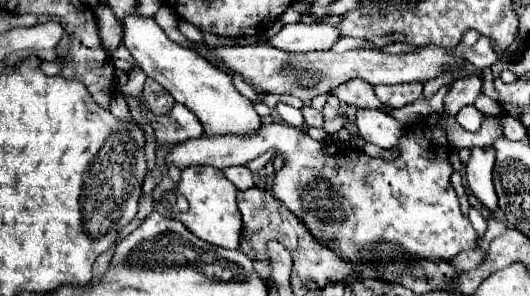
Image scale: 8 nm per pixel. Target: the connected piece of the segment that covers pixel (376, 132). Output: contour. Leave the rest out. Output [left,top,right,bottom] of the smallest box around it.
[356,110,404,148]

